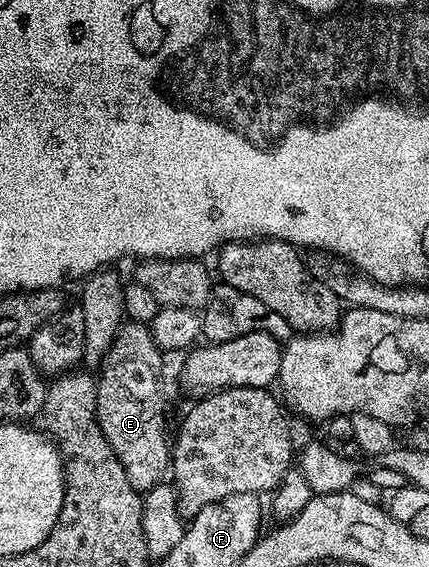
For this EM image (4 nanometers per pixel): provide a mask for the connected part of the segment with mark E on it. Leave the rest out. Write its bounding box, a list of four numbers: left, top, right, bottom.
[96,321,170,493]

